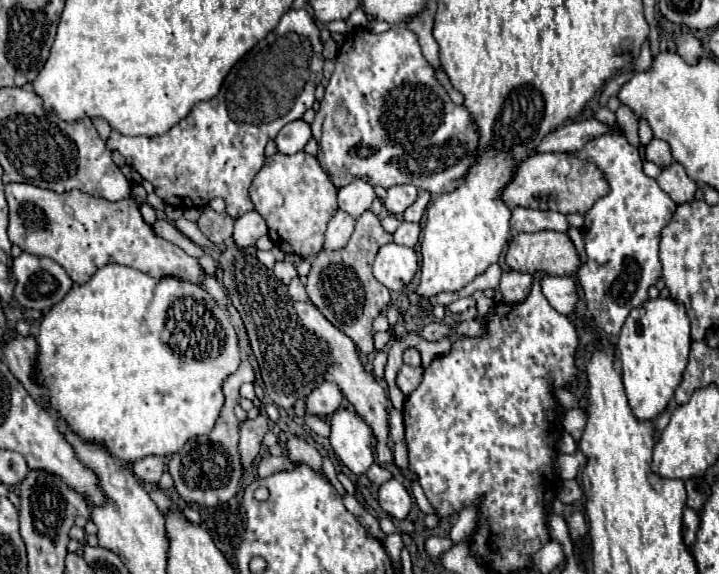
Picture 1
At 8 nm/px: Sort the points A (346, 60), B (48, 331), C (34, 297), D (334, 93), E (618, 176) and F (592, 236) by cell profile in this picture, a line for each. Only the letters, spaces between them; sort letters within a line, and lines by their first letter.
A D
B
C
E F

